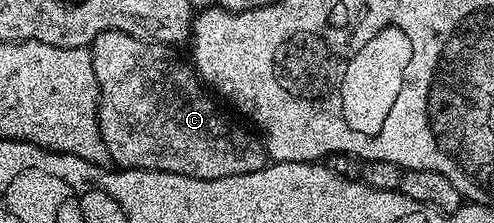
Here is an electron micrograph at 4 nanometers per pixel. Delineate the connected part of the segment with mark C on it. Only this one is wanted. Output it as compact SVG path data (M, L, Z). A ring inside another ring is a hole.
M107 30L93 39L91 51L95 82L99 86L99 130L103 134L103 142L107 142L107 154L111 154L118 169L138 168L148 172L170 172L200 180L214 180L251 174L265 167L267 153L264 143L244 123L236 124L220 108L222 105L206 91L196 71L186 61L186 65L181 60L173 61L169 53L172 51L166 45L123 34L119 30Z

